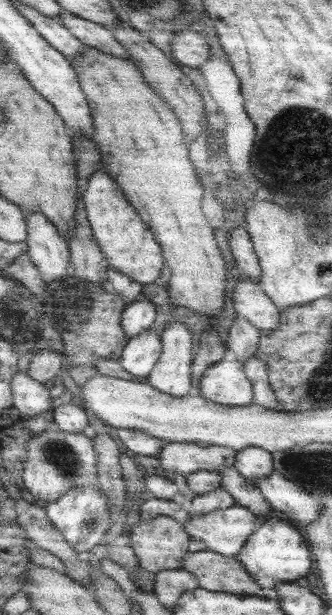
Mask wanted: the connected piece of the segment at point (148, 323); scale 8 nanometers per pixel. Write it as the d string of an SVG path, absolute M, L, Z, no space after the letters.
M136 300L134 304L126 306L120 316L120 330L124 332L124 338L130 340L134 336L144 334L154 326L156 312L154 306L146 300Z

